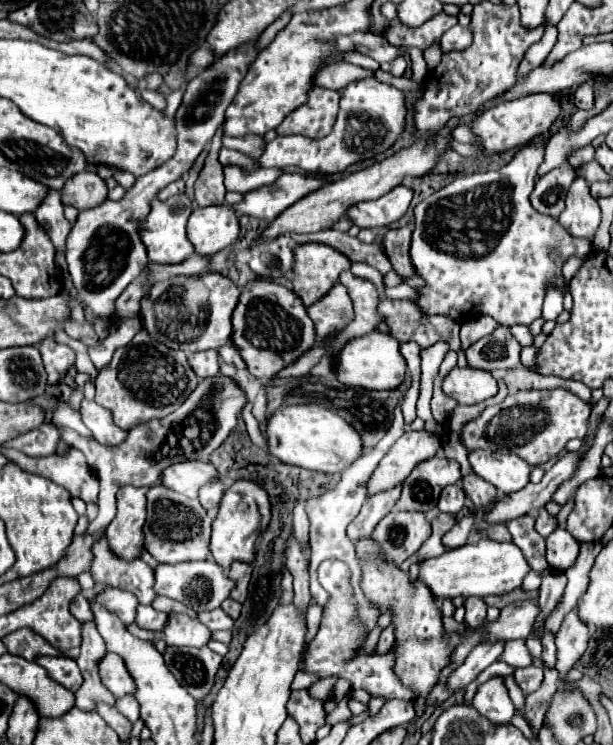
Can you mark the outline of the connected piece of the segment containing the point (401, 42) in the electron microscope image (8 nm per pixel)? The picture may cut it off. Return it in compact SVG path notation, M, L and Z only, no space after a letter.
M444 11L430 19L430 23L424 23L422 27L402 27L398 21L388 21L388 25L382 29L382 35L386 41L390 41L398 49L428 49L434 41L438 43L442 33L446 33L450 27L458 23L456 15L446 15Z

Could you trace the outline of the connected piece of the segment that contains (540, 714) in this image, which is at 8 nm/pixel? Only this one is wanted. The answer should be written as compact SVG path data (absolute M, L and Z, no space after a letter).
M544 666L542 669L544 669L542 687L526 697L526 719L530 719L530 723L536 729L542 727L542 719L544 719L546 707L548 707L552 695L554 695L556 683L558 683L558 671L556 669L548 669L548 667Z

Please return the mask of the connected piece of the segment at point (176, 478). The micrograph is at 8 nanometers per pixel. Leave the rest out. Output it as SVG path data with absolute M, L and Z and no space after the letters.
M184 461L184 463L166 467L166 471L162 473L162 485L190 499L196 499L200 487L204 487L206 483L212 483L218 477L220 473L208 461Z

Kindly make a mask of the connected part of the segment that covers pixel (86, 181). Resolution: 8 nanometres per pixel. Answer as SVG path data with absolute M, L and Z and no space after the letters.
M84 171L82 175L74 175L70 183L66 183L62 201L76 209L92 209L100 205L108 195L106 181L94 171Z

